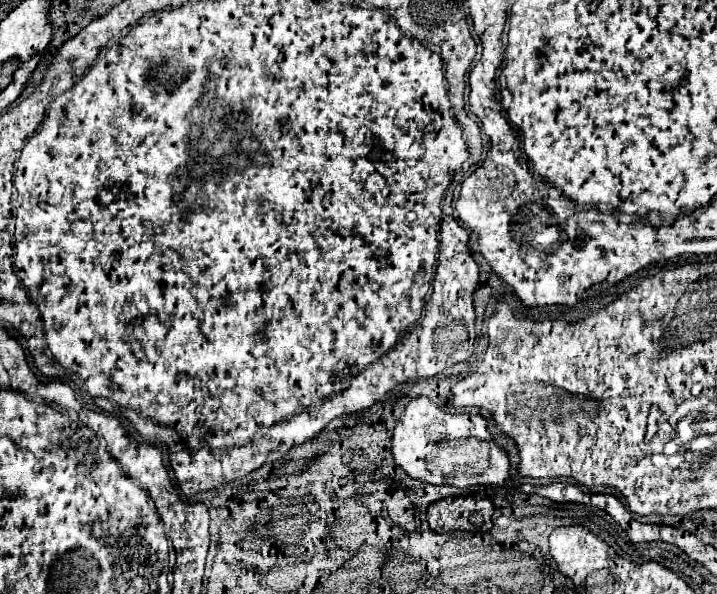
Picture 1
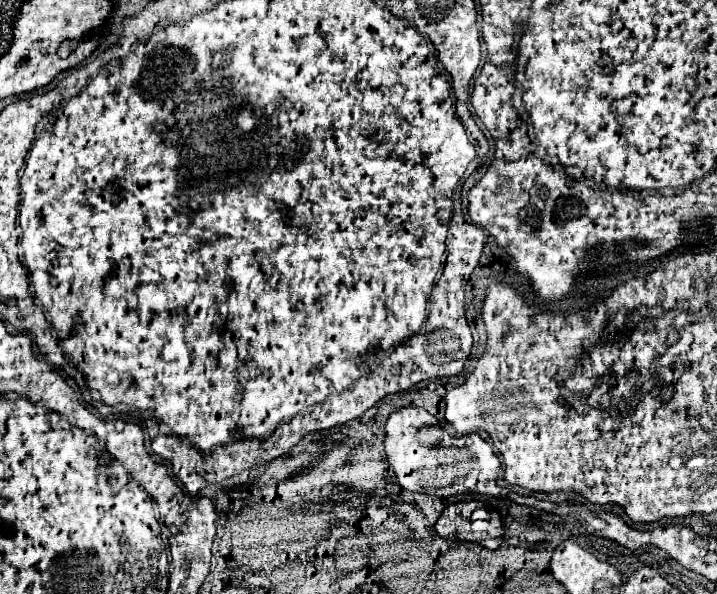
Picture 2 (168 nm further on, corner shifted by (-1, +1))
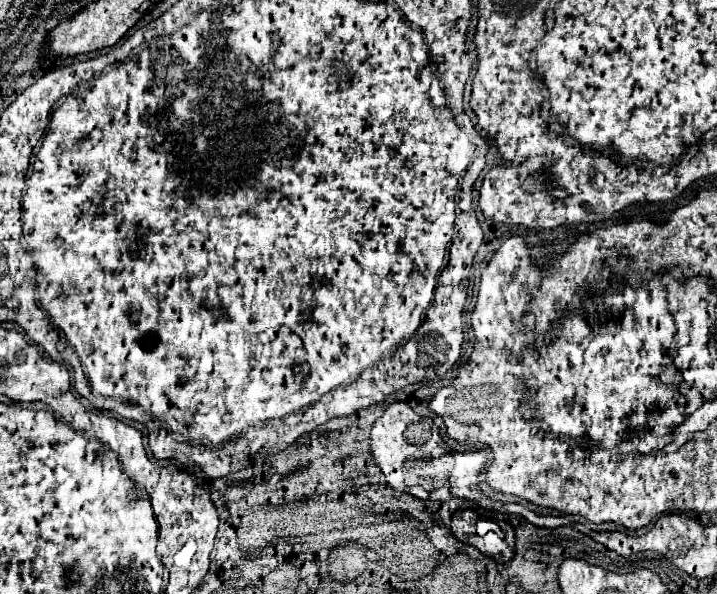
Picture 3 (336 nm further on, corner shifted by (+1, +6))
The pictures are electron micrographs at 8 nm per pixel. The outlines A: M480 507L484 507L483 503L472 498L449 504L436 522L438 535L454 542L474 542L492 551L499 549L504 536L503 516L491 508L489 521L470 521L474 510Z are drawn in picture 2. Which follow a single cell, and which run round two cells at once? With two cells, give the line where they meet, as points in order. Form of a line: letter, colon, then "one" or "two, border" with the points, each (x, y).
A: one

